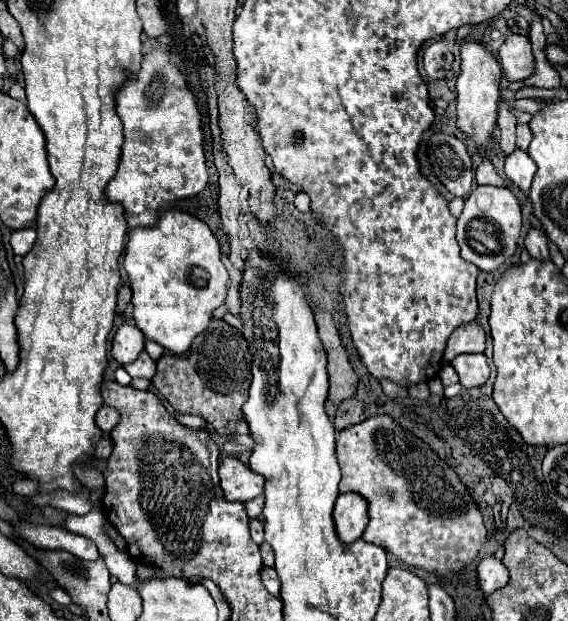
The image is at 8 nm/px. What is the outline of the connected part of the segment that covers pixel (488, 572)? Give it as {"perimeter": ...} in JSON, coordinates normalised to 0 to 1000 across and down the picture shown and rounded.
{"perimeter":[[[852,897],[842,910],[842,939],[852,958],[863,958],[866,952],[887,945],[898,936],[898,923],[891,910],[873,897]]]}

